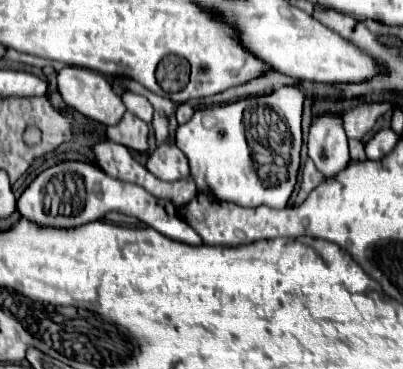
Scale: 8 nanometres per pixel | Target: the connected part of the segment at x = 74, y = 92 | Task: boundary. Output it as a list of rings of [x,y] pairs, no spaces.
[[[68,66],[68,68],[60,70],[58,72],[58,92],[62,94],[64,102],[72,110],[76,110],[76,112],[84,114],[86,118],[96,120],[96,122],[100,122],[104,126],[112,126],[112,124],[120,122],[120,118],[126,112],[120,96],[112,90],[112,80],[108,76],[104,76],[104,74],[96,74],[96,72],[86,70],[86,68],[76,68],[76,66],[70,68]]]

